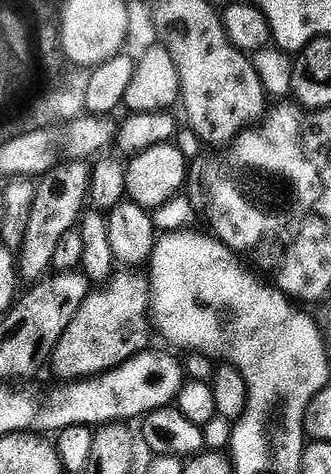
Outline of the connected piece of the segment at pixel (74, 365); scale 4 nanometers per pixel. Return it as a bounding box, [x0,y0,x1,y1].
[50,274,150,382]

